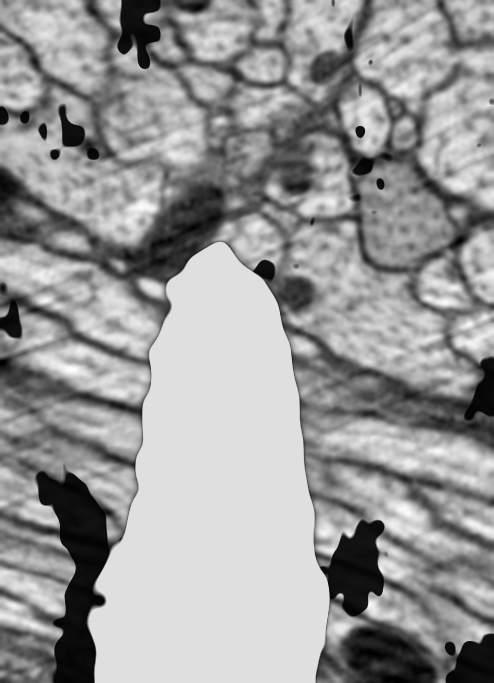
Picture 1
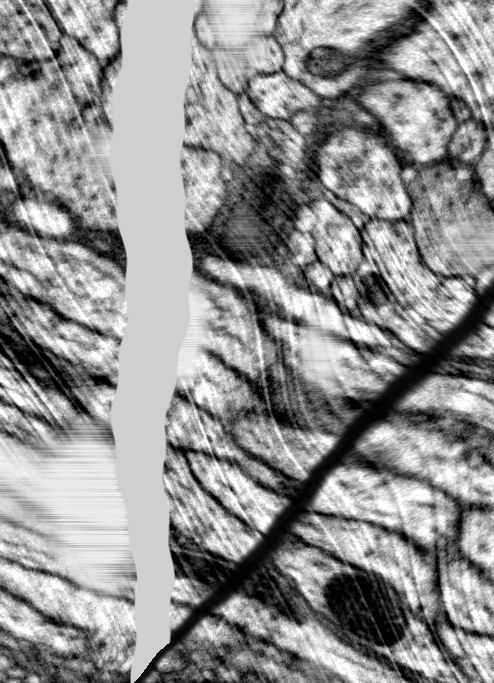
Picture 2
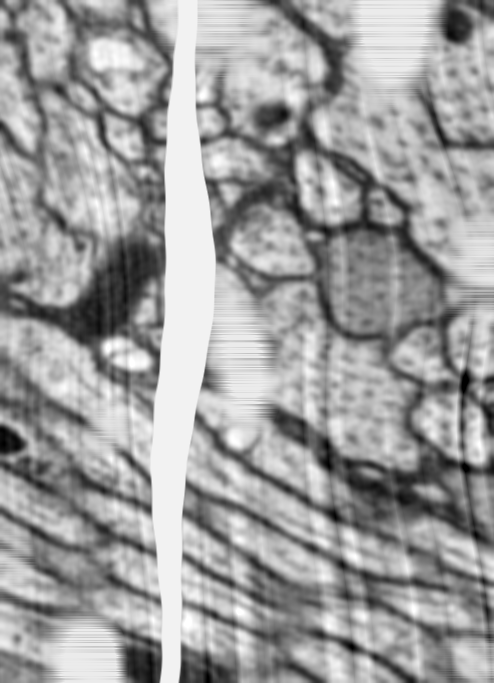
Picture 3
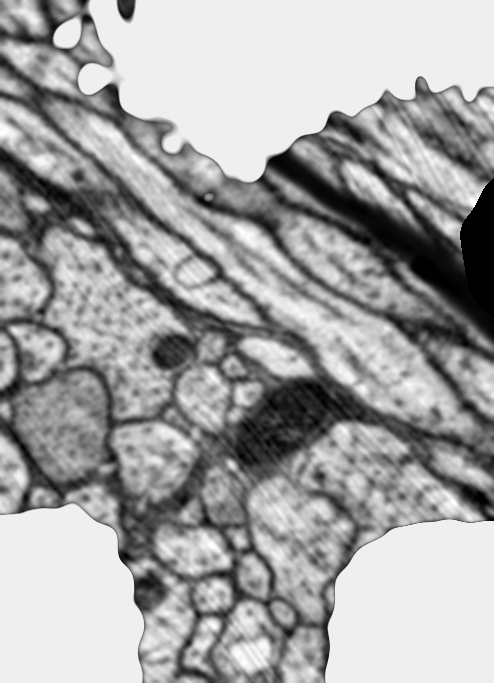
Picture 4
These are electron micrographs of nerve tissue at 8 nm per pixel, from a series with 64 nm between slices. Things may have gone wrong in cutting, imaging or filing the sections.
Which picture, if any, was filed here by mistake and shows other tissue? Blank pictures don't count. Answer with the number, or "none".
none

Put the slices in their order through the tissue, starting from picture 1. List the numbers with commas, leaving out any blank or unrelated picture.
1, 2, 4, 3

